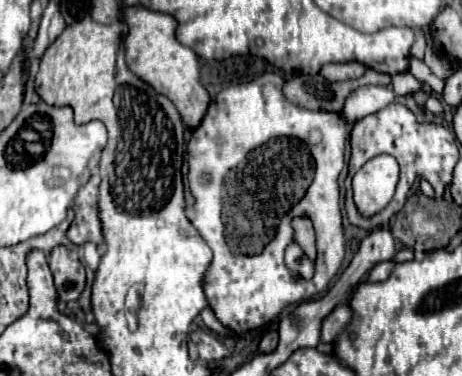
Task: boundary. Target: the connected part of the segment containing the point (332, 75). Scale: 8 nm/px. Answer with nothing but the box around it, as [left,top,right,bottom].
[320,63,366,81]

